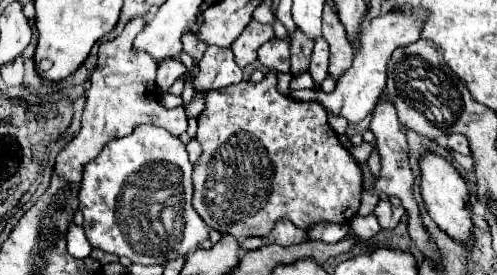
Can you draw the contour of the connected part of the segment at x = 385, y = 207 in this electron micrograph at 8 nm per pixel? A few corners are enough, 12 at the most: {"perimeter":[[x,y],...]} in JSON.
{"perimeter":[[380,200],[374,214],[384,230],[396,228],[404,212]]}

